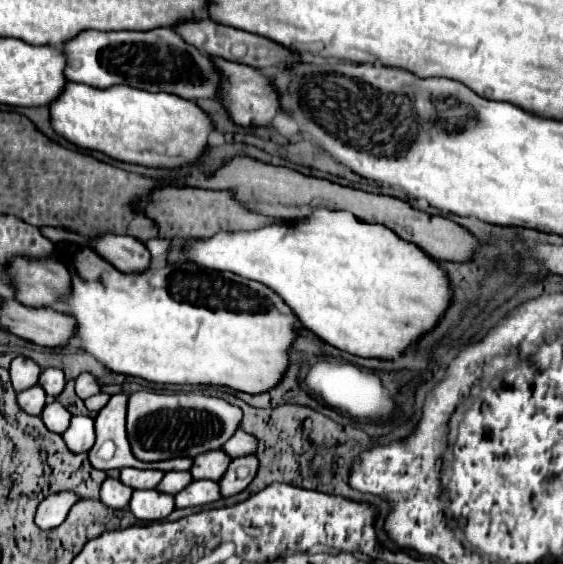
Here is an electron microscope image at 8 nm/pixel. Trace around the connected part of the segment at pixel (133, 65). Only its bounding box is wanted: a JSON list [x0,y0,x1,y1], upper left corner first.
[63,28,221,100]

